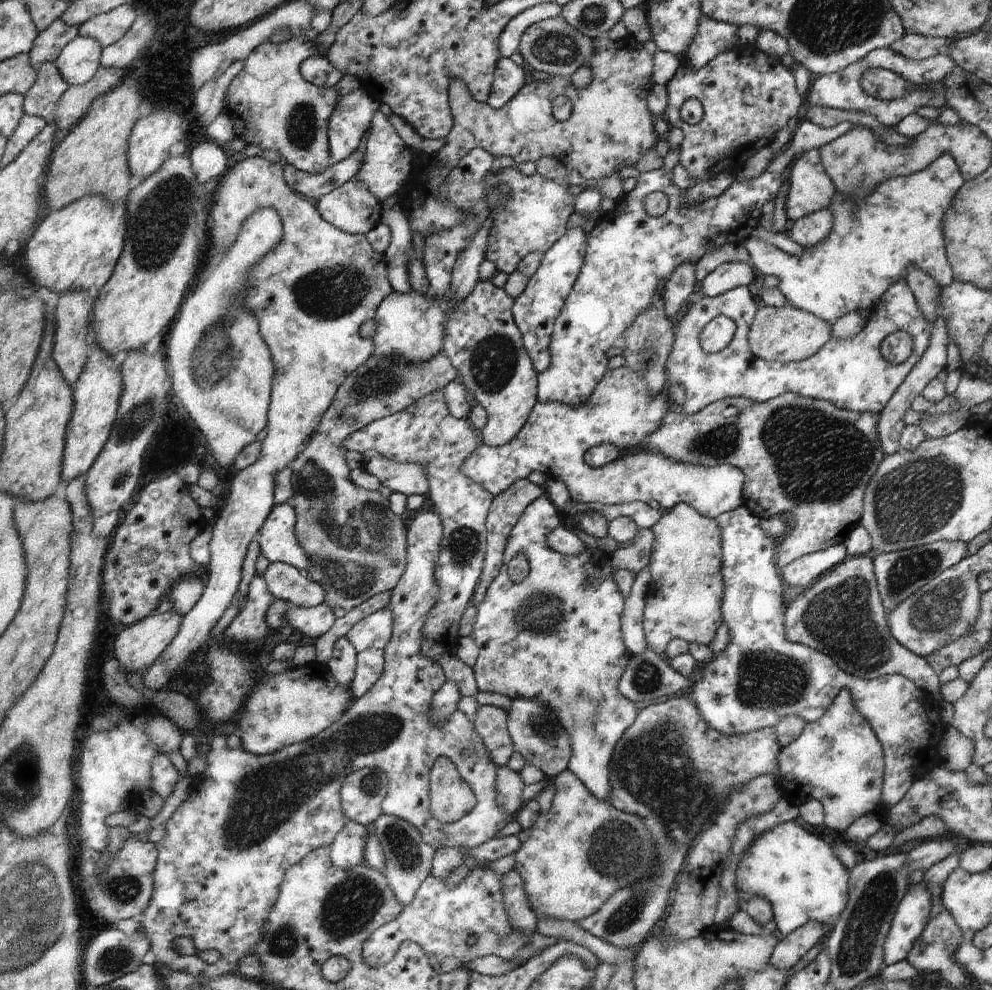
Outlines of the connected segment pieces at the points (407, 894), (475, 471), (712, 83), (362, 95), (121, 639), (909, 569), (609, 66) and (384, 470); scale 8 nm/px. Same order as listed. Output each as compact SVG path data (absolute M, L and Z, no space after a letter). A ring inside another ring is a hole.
M382 813L372 824L376 838L380 840L386 866L382 871L386 880L394 892L394 896L402 906L410 904L418 888L426 877L431 874L431 862L435 855L435 848L422 840L420 833L407 820Z
M624 365L606 370L594 388L592 396L588 400L584 400L578 408L570 408L568 404L560 404L560 402L544 402L544 404L537 402L536 406L532 408L526 424L514 437L514 440L500 448L490 448L480 442L478 450L469 454L466 462L460 467L462 474L468 476L472 482L480 484L494 497L504 492L506 488L510 488L510 484L514 480L527 479L531 472L540 471L564 482L571 500L578 503L598 502L616 506L632 501L642 501L648 504L648 502L656 500L664 512L668 512L678 503L686 503L698 514L709 519L718 518L725 512L740 508L744 504L742 488L745 478L738 467L728 463L702 466L702 464L678 462L678 460L664 456L662 452L652 452L650 448L646 448L648 436L658 430L658 425L662 424L662 418L666 416L666 412L671 411L673 403L665 392L658 392L656 396L650 396L650 388L646 386L646 380L642 380L642 378L644 376L640 376L638 372L634 372ZM601 444L611 444L620 448L620 456L600 468L591 467L586 464L584 454L589 448Z
M753 45L739 46L731 52L722 52L698 70L679 66L674 78L665 84L668 100L662 116L670 126L682 130L679 164L686 168L690 178L698 180L700 184L707 178L718 176L720 172L735 175L742 170L748 158L754 156L762 147L769 146L776 133L787 126L792 118L801 118L805 96L798 93L795 82L794 75L781 63L779 57L764 54ZM689 98L696 98L703 106L703 117L695 125L684 122L679 115L679 107Z
M361 86L356 92L342 96L328 123L330 154L337 161L352 156L367 133L374 112L381 102L373 99Z
M170 611L162 614L152 613L144 620L128 626L120 632L116 642L114 642L114 654L116 654L114 657L117 657L120 662L122 672L125 675L143 673L151 664L154 664L156 658L166 650L166 646L178 634L182 618L183 616L180 614Z
M941 540L891 553L873 554L878 592L885 611L892 612L895 606L914 594L921 586L940 576L944 570L958 564L959 560L967 556L967 546L967 542Z
M630 34L617 41L598 37L592 39L592 46L594 54L590 56L587 65L593 75L589 85L576 88L570 82L570 76L554 76L548 82L535 80L524 84L518 94L498 110L490 108L486 103L476 102L462 80L450 80L449 108L454 124L446 137L446 143L437 152L438 164L452 172L460 160L464 160L476 147L486 150L493 157L512 158L516 164L536 162L544 156L550 156L562 162L568 171L574 170L586 180L615 176L622 168L630 168L636 164L647 150L656 146L660 138L654 130L655 119L648 110L646 100L655 85L652 80L654 54L645 50L643 43L639 43ZM560 94L568 96L572 102L571 115L563 122L552 115L552 100Z
M368 450L362 454L363 467L370 473L376 476L383 487L393 492L401 492L405 496L412 494L420 494L423 496L428 492L428 478L424 474L424 468L418 464L402 463L396 460L388 460L382 456L377 450Z

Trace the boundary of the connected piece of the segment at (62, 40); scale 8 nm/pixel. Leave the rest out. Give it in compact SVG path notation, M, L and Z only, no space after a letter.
M56 19L46 30L39 32L27 54L30 66L38 68L44 62L55 62L64 46L79 35L78 28L79 26L68 26Z

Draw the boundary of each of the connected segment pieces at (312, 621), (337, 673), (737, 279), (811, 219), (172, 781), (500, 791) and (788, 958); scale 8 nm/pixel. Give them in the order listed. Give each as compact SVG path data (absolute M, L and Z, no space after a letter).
M324 603L312 608L288 605L286 618L290 626L293 626L301 634L315 640L320 638L325 632L328 632L337 619L332 608Z
M346 637L340 638L334 644L334 652L326 663L326 667L338 684L348 687L350 681L354 680L357 665L356 655L356 649Z
M731 262L720 264L702 281L702 294L714 298L734 288L748 286L755 279L752 264Z
M830 210L816 211L794 221L794 226L790 228L790 239L804 249L814 248L822 240L826 240L832 226L834 226L834 216Z
M165 752L154 756L152 766L150 766L150 774L152 774L150 788L161 801L168 798L175 785L183 780L182 774L177 771L169 754Z
M507 766L497 767L496 772L496 802L504 812L516 815L526 804L526 801L522 800L525 784L520 773L510 770Z
M806 922L790 934L780 936L770 957L770 964L778 970L790 970L814 946L825 939L827 930L818 922Z

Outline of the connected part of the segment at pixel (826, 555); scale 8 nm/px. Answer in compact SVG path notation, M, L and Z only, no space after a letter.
M844 543L832 545L826 550L796 558L794 562L782 568L780 575L792 588L806 590L806 588L812 587L820 576L830 572L831 568L844 562L847 557Z

